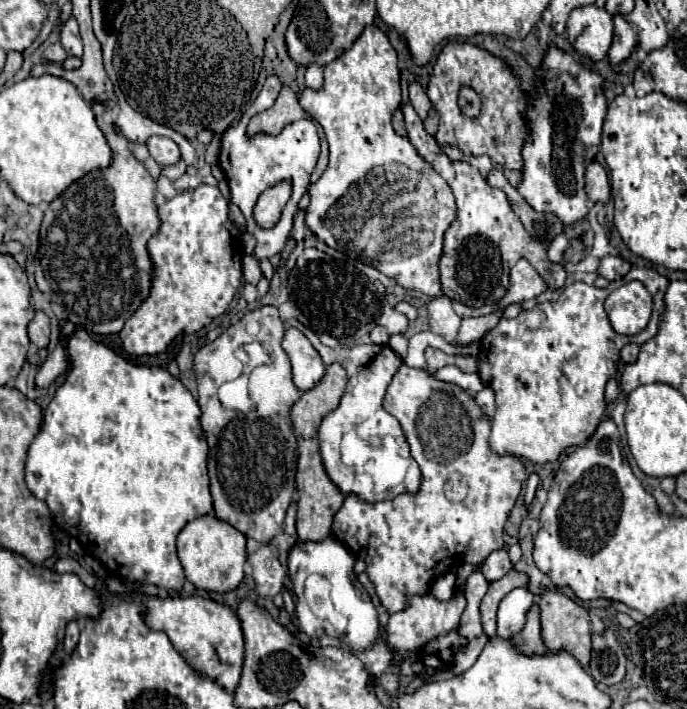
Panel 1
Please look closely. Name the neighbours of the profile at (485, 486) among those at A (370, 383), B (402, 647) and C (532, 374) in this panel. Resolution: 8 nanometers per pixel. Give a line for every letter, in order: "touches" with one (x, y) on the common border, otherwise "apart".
A: touches (391, 413)
B: touches (409, 603)
C: touches (494, 450)

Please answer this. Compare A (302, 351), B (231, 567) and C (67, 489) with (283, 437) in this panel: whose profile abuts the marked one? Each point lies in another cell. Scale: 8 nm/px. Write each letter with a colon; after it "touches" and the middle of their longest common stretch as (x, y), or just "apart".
A: touches (289, 361)
B: touches (231, 525)
C: touches (207, 454)

